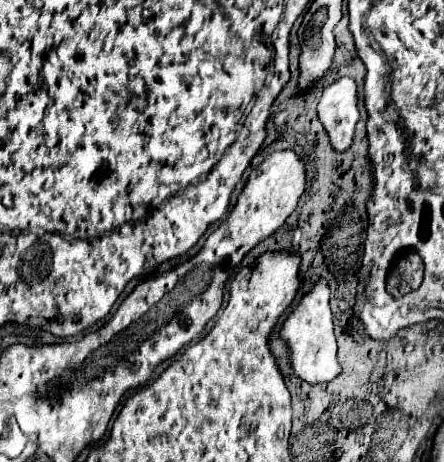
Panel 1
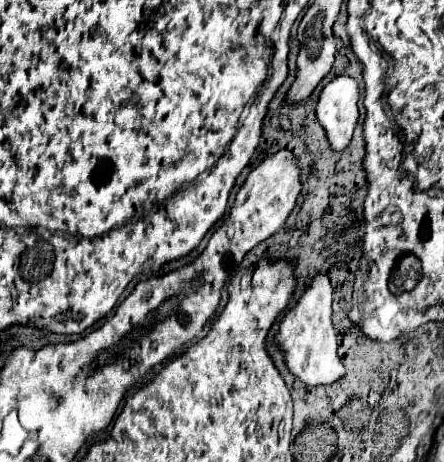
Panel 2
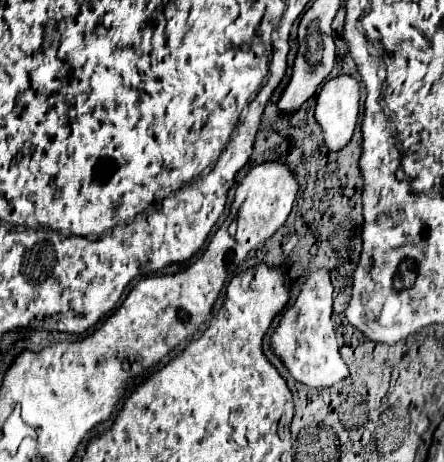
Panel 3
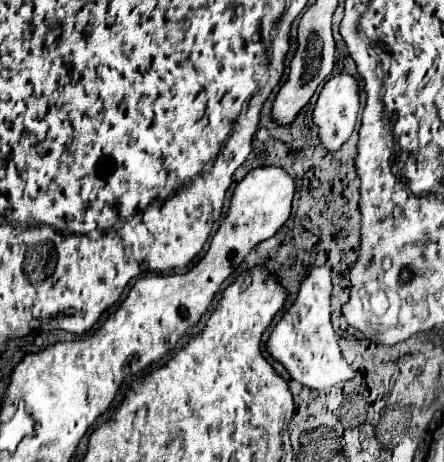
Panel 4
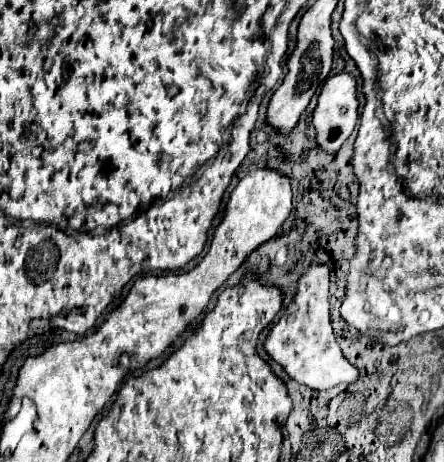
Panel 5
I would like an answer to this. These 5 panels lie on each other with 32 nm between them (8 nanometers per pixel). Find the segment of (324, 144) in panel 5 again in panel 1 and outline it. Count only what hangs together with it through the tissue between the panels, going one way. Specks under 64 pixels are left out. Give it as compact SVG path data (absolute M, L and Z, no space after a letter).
M340 78L328 84L318 102L318 120L328 132L332 148L338 152L348 150L352 144L354 128L358 122L356 102L356 82L350 78Z

